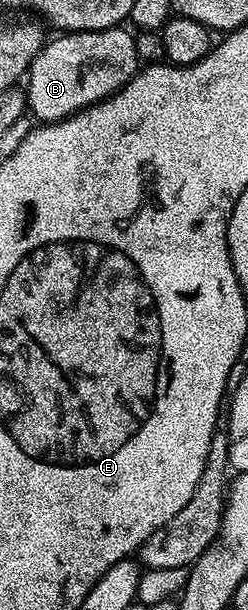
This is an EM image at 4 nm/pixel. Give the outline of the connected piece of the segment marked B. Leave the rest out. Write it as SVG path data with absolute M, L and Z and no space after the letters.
M110 30L62 32L57 38L46 40L29 65L23 88L27 109L41 123L61 121L78 109L94 105L104 97L118 93L132 79L139 68L139 58L133 47L109 49Z

